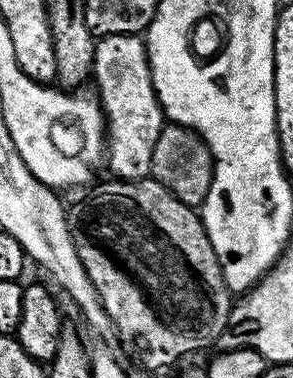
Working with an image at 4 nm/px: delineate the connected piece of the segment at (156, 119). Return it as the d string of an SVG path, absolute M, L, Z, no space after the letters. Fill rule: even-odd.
M109 34L94 43L93 81L98 81L98 94L103 115L106 119L106 150L110 170L115 179L137 180L150 173L152 148L156 148L156 136L160 136L164 125L162 106L154 94L154 81L150 71L150 58L146 55L146 43L136 34Z

